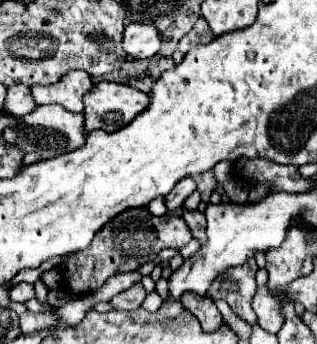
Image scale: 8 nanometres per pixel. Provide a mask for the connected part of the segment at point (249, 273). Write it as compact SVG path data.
M251 258L247 260L247 264L241 264L239 268L231 268L227 270L227 274L219 276L207 292L211 300L225 300L231 306L231 310L251 326L257 324L257 316L251 308L251 298L257 288L255 272L257 272L257 264Z

